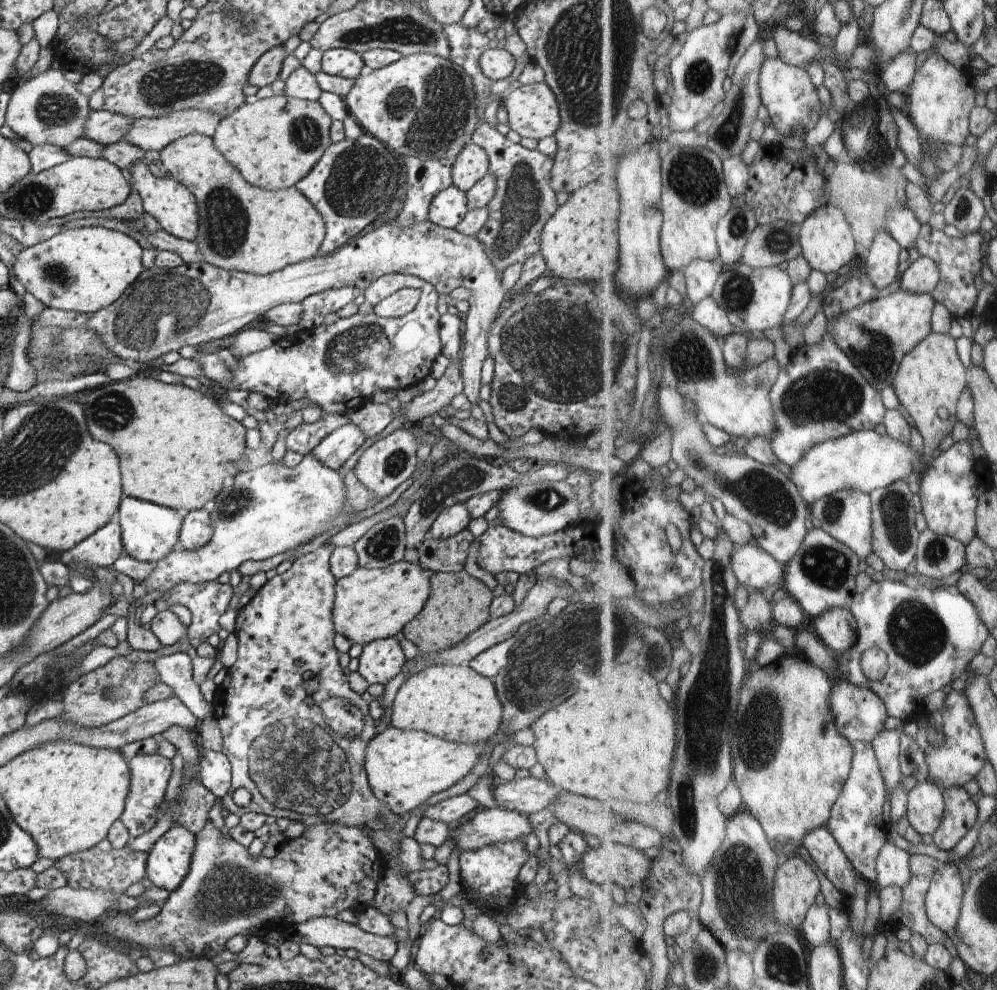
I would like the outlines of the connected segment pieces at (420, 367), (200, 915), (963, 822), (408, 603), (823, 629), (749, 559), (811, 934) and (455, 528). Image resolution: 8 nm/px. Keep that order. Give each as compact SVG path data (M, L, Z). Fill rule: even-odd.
M404 273L382 275L364 290L365 300L373 303L380 302L388 295L394 294L401 288L418 289L418 304L401 317L379 317L376 314L366 314L354 318L340 317L333 324L318 325L312 330L300 330L294 337L288 335L277 338L272 346L236 357L236 368L230 368L232 378L228 380L227 390L248 390L263 394L270 402L290 403L301 398L308 398L327 413L345 414L356 410L363 402L371 400L374 392L400 390L418 385L431 373L432 364L443 354L443 344L439 335L439 318L436 308L439 293L420 277Z
M209 817L204 828L198 832L188 874L180 886L171 891L155 917L132 922L130 916L108 916L104 930L116 938L140 944L139 948L142 950L146 951L149 948L164 950L169 960L174 961L183 961L188 956L192 956L186 950L176 950L188 944L186 940L190 940L190 946L194 946L196 942L204 942L204 958L211 960L226 949L226 942L232 936L241 935L249 938L253 934L251 930L253 927L264 927L269 931L273 923L280 921L281 927L285 929L287 928L286 919L289 919L289 923L293 926L302 924L309 918L335 917L339 911L348 908L366 910L375 898L378 884L376 868L381 855L370 840L367 827L342 826L335 822L315 824L309 826L302 836L288 839L276 856L267 858L262 854L256 857L249 855L245 846L230 836L224 836L220 828L215 825ZM216 940L218 940L218 948L206 948Z
M964 787L945 788L947 795L947 817L936 834L933 843L942 850L954 850L978 824L980 806Z
M398 561L387 567L358 567L352 574L337 579L332 622L338 634L358 644L399 637L401 630L420 614L431 593L429 572L422 565Z
M836 606L816 617L814 626L820 637L839 654L860 640L860 622L850 608Z
M736 544L732 564L741 584L760 590L776 584L783 586L788 572L788 565L782 564L760 544Z
M815 904L808 913L808 920L800 932L810 947L822 946L833 941L832 908L828 904Z
M466 503L454 504L439 514L427 534L436 540L447 539L466 529L471 519Z

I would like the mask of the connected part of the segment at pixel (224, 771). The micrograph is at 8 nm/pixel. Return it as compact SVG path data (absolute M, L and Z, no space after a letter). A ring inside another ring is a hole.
M201 750L200 782L204 784L218 800L231 793L232 764L224 751Z

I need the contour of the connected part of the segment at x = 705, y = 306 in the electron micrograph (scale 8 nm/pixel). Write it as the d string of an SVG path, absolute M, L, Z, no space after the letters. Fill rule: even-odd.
M713 296L694 307L694 316L698 322L702 322L722 339L727 339L738 332L737 326L732 322L730 314L718 304Z

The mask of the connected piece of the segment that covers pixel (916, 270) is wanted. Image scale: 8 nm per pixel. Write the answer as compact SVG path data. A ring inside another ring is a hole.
M920 256L903 274L901 289L914 294L933 293L942 282L940 264L932 258Z

